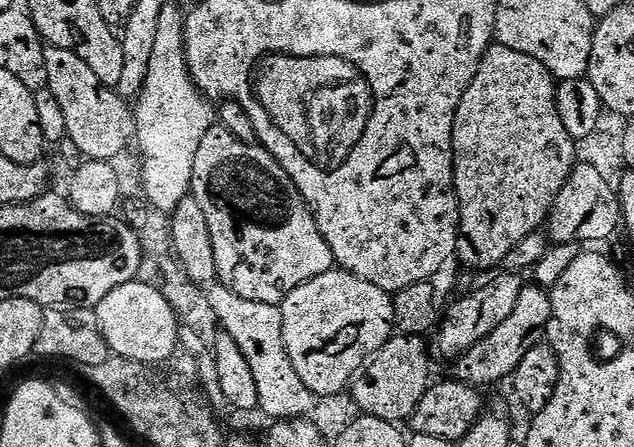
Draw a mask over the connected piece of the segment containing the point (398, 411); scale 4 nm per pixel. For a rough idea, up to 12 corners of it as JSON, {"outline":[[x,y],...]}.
{"outline":[[393,335],[351,378],[368,417],[410,418],[431,361],[419,338]]}

